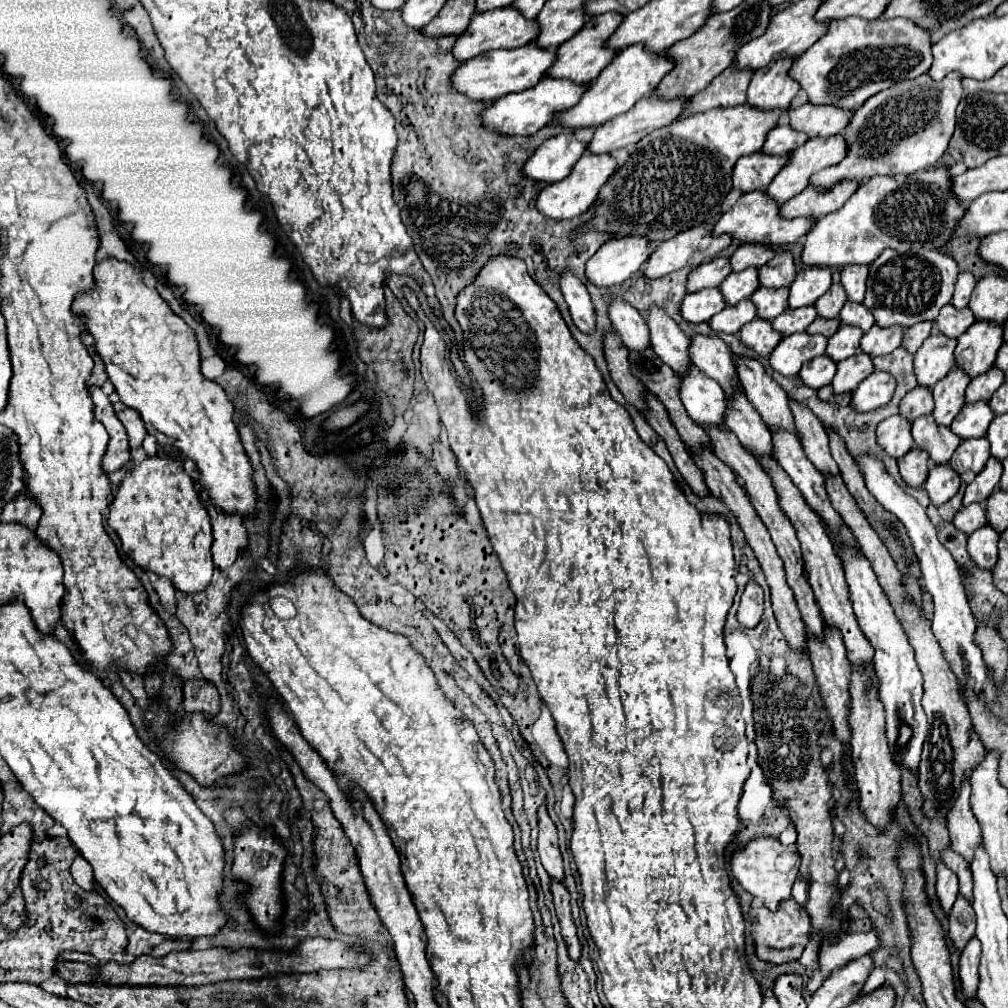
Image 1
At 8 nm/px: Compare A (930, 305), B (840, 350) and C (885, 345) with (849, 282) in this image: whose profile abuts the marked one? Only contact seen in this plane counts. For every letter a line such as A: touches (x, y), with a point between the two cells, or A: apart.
A: touches (865, 283)
B: apart
C: apart

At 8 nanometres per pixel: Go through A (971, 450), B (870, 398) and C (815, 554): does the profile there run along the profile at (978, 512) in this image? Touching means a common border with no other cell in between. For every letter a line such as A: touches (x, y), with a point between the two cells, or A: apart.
A: apart
B: apart
C: apart

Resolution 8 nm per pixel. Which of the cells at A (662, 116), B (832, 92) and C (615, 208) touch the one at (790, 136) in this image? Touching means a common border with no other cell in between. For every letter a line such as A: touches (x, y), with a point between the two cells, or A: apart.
A: apart
B: apart
C: touches (765, 138)

